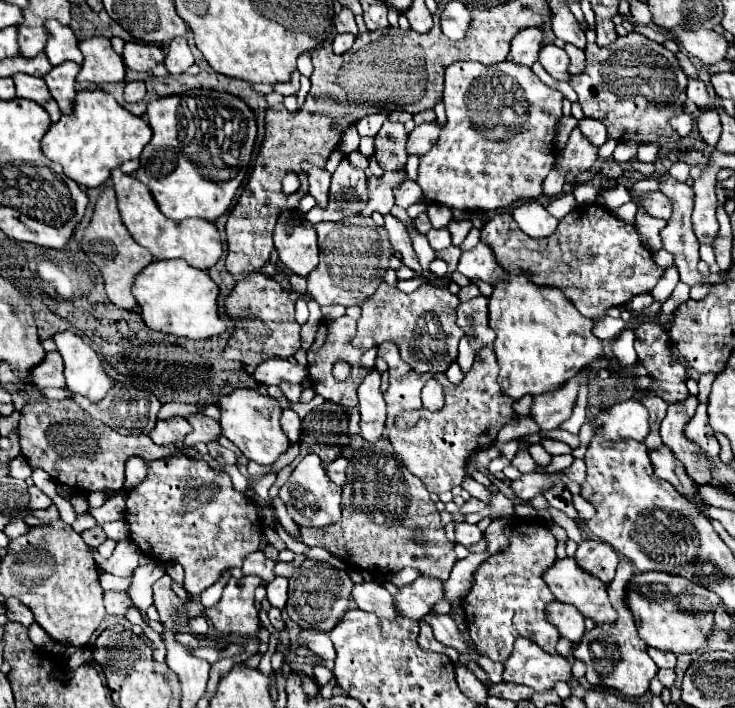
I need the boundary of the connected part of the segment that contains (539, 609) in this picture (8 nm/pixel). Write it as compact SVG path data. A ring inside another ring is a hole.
M514 520L510 530L510 546L484 560L474 572L474 586L462 600L468 622L470 646L474 652L504 662L512 654L516 638L528 638L548 652L556 652L558 630L548 626L544 608L550 604L552 592L544 582L544 572L556 560L556 538L546 528L548 524L534 520Z

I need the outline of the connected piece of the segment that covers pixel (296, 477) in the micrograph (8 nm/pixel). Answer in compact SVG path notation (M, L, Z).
M308 454L300 460L288 482L280 488L280 498L286 504L292 520L300 526L326 526L340 520L340 486L330 482L316 454Z

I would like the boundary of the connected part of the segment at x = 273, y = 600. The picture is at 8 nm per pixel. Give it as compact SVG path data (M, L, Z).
M274 578L268 586L268 600L274 608L284 608L286 606L286 590L288 590L288 580L286 578Z

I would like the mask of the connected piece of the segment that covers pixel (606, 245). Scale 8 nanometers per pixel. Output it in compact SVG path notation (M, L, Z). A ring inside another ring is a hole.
M590 204L590 206L578 206L568 216L564 216L558 224L558 230L548 238L528 238L518 226L512 214L494 214L482 228L482 238L496 250L496 258L504 262L504 268L512 274L524 274L534 282L536 286L548 286L558 288L562 294L578 308L580 314L586 318L604 318L606 310L612 306L622 306L630 302L636 294L650 292L656 282L662 278L664 270L656 266L652 260L652 252L644 248L640 242L636 228L628 226L626 222L618 220L614 214L610 214L606 208Z

